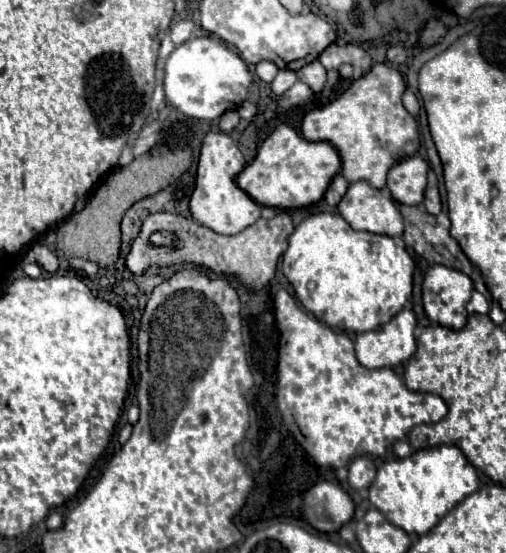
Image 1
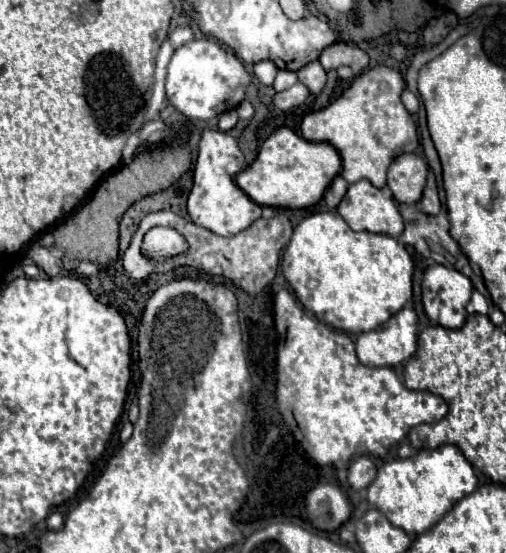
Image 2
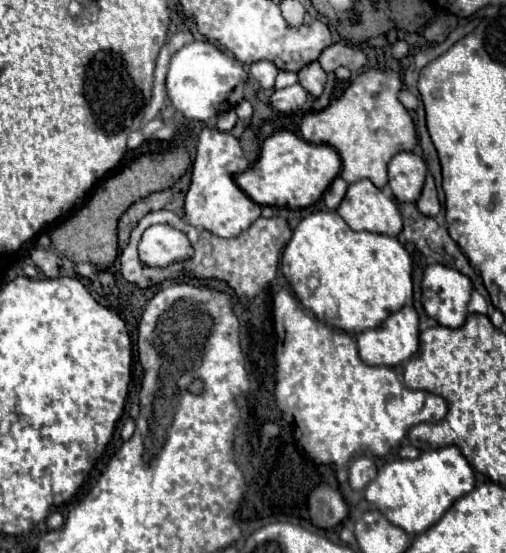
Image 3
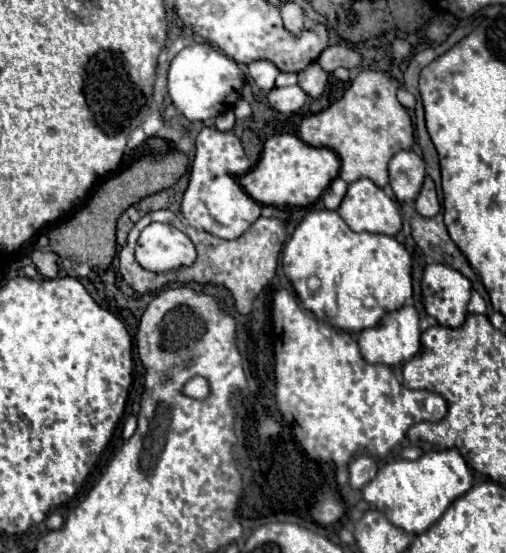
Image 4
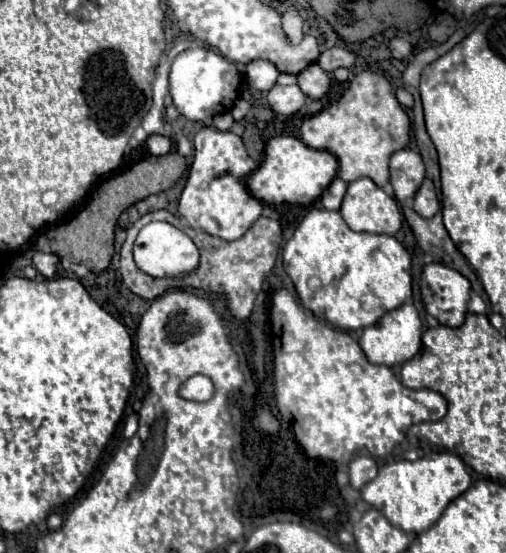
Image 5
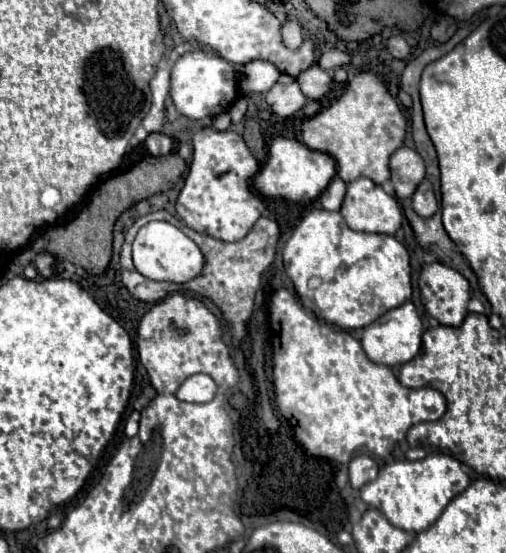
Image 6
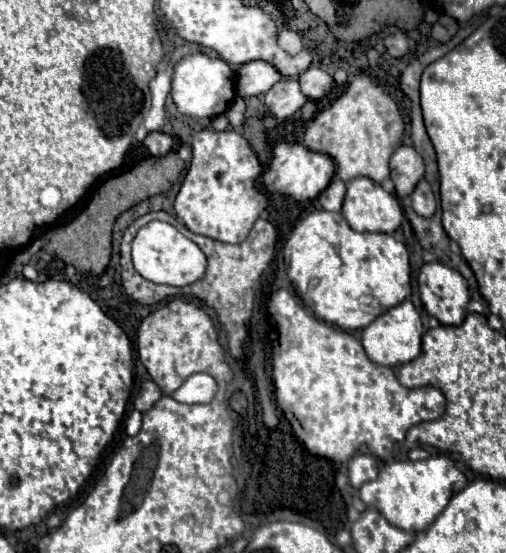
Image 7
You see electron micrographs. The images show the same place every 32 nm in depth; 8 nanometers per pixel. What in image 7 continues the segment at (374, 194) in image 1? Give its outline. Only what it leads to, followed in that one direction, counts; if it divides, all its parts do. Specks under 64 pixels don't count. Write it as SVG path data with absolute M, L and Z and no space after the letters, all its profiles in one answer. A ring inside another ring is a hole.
M366 176L354 178L346 184L342 216L356 232L386 234L392 234L404 218L398 200Z

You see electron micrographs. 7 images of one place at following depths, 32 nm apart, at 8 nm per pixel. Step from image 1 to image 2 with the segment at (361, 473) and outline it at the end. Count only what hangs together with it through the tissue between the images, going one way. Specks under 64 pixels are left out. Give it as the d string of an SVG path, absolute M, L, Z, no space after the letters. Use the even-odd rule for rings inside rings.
M358 456L352 460L350 470L348 470L348 482L354 490L366 488L372 478L376 478L376 466L368 456Z

